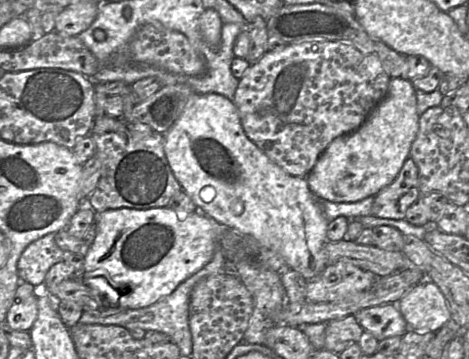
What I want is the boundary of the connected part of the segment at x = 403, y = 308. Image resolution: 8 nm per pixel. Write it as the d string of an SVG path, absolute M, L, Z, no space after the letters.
M429 279L412 287L397 306L409 330L436 332L451 319L444 295Z

